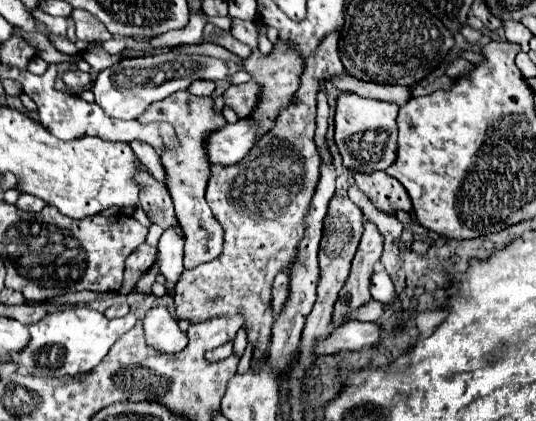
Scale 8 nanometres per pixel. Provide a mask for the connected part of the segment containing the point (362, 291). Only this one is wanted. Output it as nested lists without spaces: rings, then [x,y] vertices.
[[[369,222],[363,224],[363,238],[359,242],[357,254],[353,258],[353,266],[351,266],[351,274],[345,282],[345,286],[339,292],[339,300],[335,302],[335,310],[333,310],[333,322],[335,326],[339,326],[341,322],[347,320],[347,316],[343,314],[351,314],[355,312],[359,306],[371,302],[371,276],[373,276],[373,266],[379,262],[381,258],[381,250],[383,250],[383,238],[377,232],[377,228]]]

